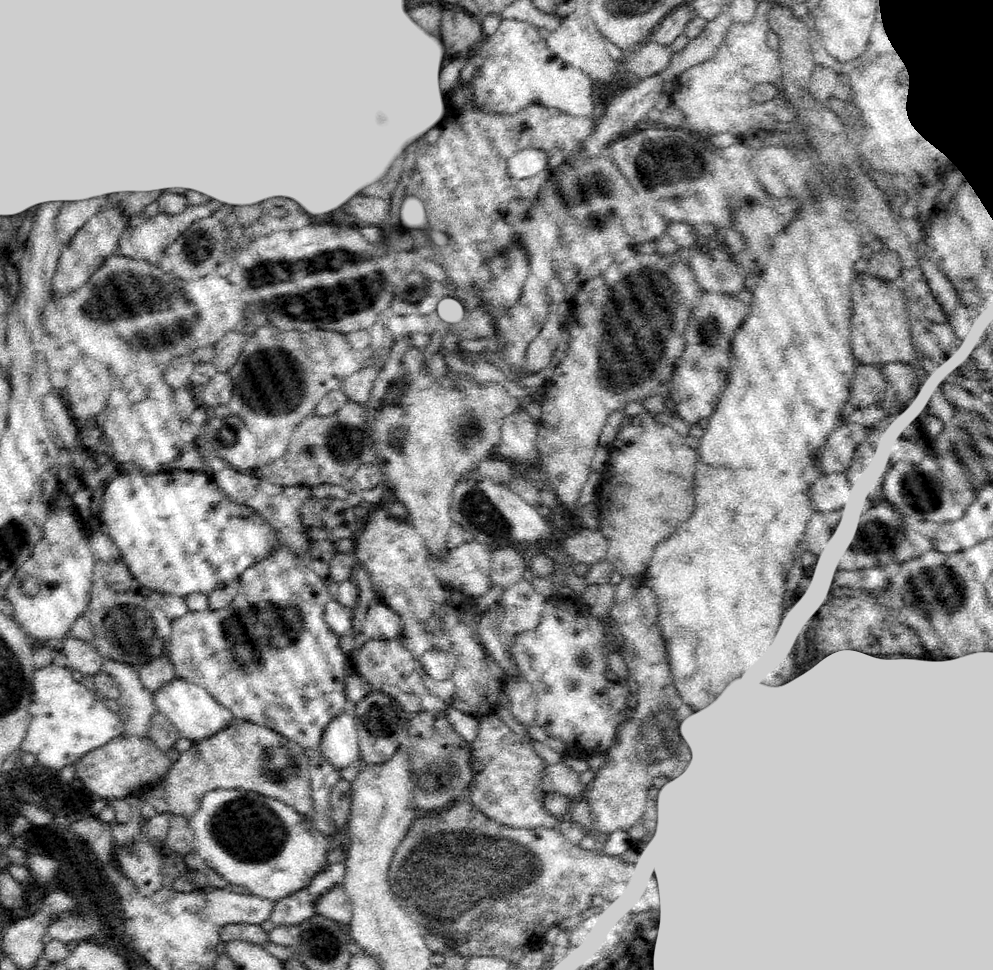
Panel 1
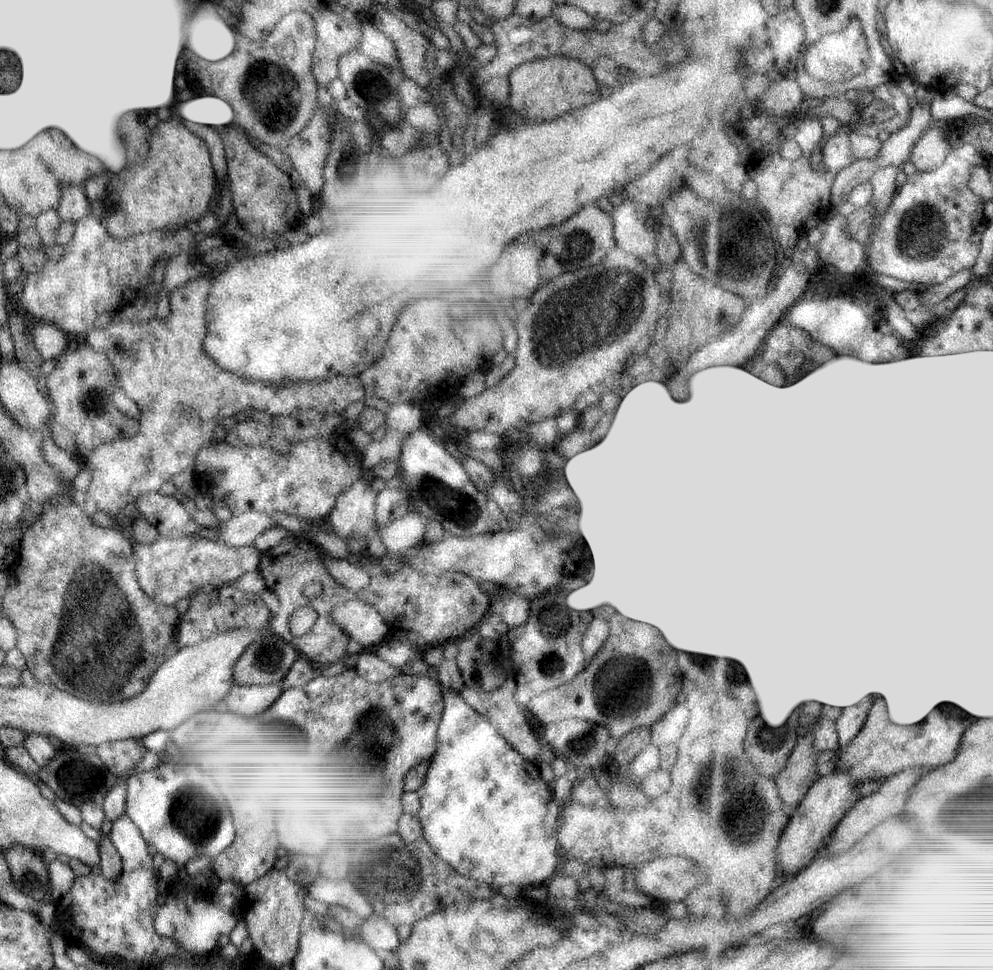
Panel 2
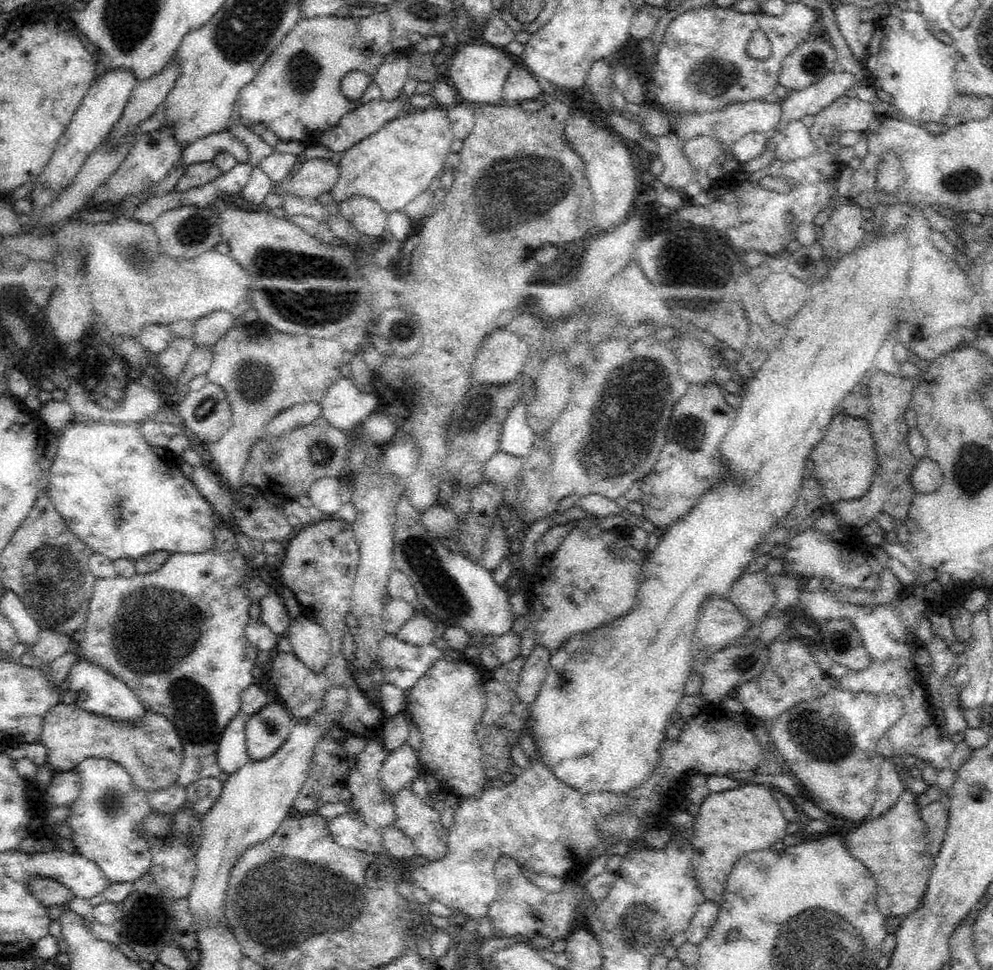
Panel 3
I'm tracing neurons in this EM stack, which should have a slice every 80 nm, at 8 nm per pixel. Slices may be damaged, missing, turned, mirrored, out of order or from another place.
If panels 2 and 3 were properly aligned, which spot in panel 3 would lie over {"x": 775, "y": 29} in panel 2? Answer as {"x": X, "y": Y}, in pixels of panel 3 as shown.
{"x": 914, "y": 236}

